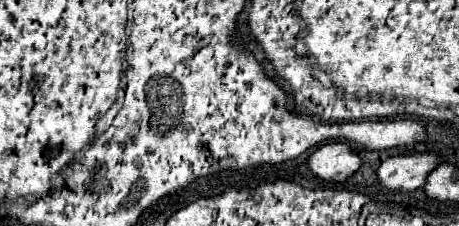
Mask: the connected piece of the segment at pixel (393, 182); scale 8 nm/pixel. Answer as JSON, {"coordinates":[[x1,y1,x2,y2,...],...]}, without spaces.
{"coordinates":[[406,154,386,158,376,170,376,180,388,190,412,192,424,184,426,172,438,166,438,162,440,160,436,154]]}

